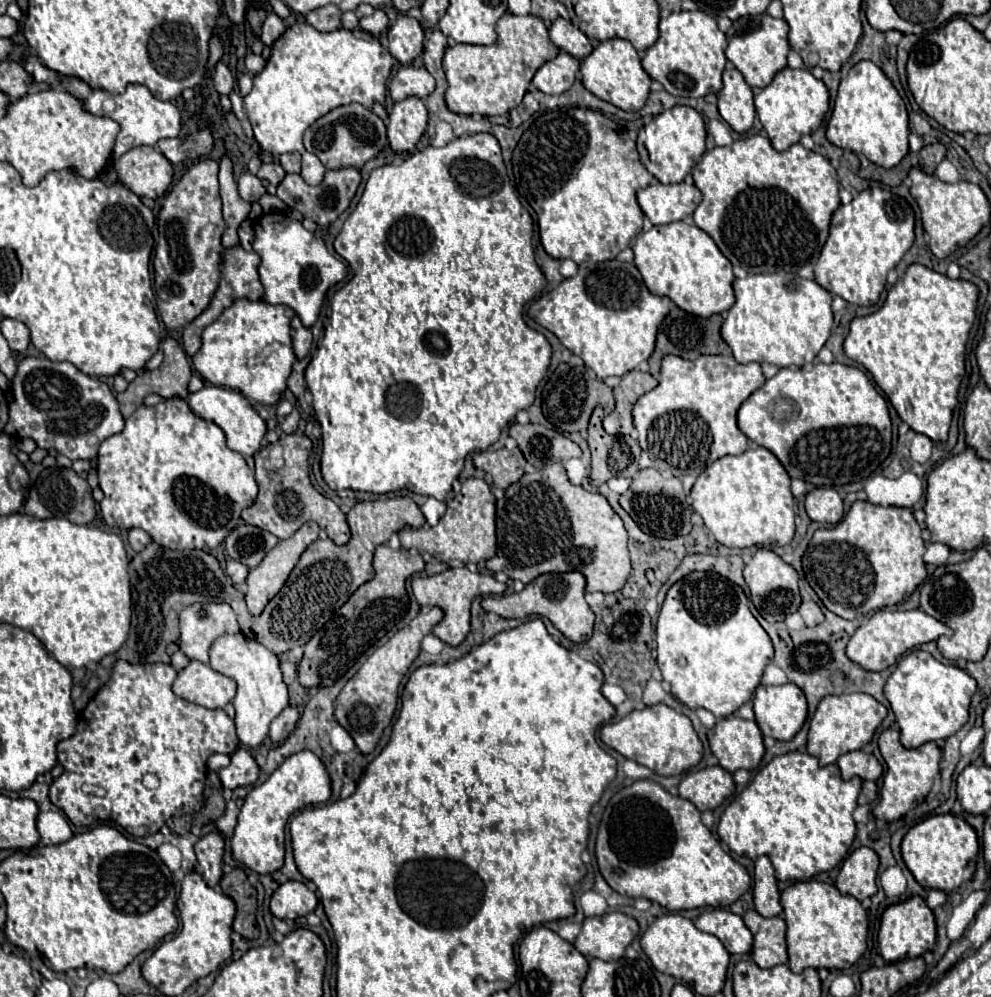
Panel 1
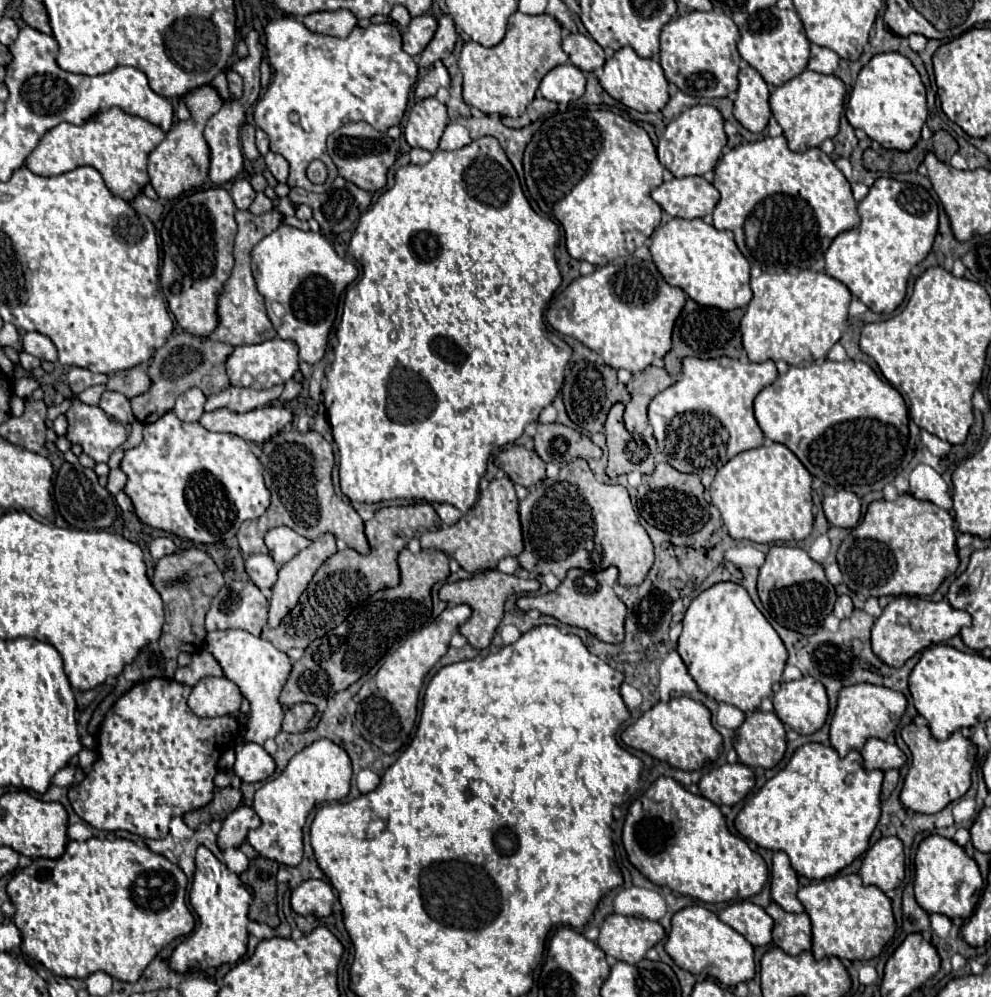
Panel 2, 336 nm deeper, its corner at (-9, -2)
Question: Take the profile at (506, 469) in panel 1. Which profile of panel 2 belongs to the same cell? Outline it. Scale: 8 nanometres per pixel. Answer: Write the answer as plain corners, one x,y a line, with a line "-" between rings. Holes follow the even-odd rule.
517,445
501,451
495,457
495,465
503,469
513,483
519,483
523,487
531,487
545,477
545,463
541,457
535,451

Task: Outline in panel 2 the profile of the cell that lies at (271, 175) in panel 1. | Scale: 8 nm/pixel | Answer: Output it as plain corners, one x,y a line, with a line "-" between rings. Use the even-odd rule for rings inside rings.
269,151
265,155
265,163
267,163
267,169
273,173
273,177
277,179
277,183
285,183
287,181
287,175
289,175
289,163
285,157

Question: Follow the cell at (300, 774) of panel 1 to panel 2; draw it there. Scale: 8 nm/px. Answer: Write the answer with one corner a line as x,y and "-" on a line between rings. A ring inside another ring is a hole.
319,739
311,743
289,761
285,771
277,779
257,789
253,799
253,809
261,819
261,827
249,831
247,841
259,855
267,859
273,859
289,867
299,865
303,859
301,831
309,811
319,803
343,799
349,793
349,783
351,783
351,761
347,753
329,739

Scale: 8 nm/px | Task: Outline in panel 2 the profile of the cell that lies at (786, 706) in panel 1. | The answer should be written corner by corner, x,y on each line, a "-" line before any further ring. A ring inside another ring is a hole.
809,675
797,681
781,683
779,691
773,695
773,707
775,715
799,735
819,731
829,713
823,683

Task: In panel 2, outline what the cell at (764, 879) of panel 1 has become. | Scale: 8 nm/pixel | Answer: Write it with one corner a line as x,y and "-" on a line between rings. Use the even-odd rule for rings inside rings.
783,851
773,855
771,867
771,897
787,913
803,913
803,905
797,899
797,873
789,863
789,857

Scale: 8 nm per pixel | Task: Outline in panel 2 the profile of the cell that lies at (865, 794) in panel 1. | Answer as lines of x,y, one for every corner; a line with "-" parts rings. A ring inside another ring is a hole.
891,769
891,771
885,773
883,789
881,789
881,801
885,801
889,797
889,793
897,787
897,781
899,781
899,771
897,769

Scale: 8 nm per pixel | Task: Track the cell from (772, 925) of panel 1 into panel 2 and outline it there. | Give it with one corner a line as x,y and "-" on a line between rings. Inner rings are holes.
771,903
767,915
773,917
773,943
783,949
787,955
799,955
811,951
811,921
807,913
787,913
777,903

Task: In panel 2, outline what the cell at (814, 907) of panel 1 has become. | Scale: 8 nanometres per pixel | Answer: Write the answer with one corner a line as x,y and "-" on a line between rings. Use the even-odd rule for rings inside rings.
859,875
829,877
821,883
801,887
799,893
797,893
797,899
803,903
805,913
811,919
813,957
815,959
823,959
823,957
833,955
833,957
849,959
849,961
869,961
869,959
877,957
881,953
883,945
895,935
895,919
893,919
893,911
891,911
891,901
877,887
865,887
861,883

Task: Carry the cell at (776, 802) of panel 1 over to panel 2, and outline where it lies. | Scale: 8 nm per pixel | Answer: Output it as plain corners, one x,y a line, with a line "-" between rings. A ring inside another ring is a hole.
807,743
799,747
785,769
781,769
773,779
769,779
739,811
735,819
735,829
745,837
755,841
759,847
771,851
785,851
793,869
807,879
827,879
839,873
843,867
853,863
869,847
869,837
879,821
883,773
869,771
863,765
859,751
849,751
847,757
839,757
833,747
821,743

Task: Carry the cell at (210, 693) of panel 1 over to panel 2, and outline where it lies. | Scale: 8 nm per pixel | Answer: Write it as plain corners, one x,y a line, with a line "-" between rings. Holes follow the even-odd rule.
205,677
193,687
189,695
189,709
199,717
219,717
237,713
241,701
243,695
239,687
227,677

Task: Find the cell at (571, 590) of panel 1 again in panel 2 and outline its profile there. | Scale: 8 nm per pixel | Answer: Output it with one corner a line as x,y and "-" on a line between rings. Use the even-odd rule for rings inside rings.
609,567
609,569
599,571
599,573
589,573
583,569
571,569
555,591
549,591
545,595
535,595
535,597
533,595
519,597
517,607
523,611
537,609
545,615
559,619
561,623
581,627
605,643
621,643
623,641
625,605
613,593
615,583
617,583
617,569
615,567

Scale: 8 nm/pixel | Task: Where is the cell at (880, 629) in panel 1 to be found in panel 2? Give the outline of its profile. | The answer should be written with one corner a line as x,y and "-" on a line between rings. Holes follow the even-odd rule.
895,597
885,609
883,615
875,621
871,629
873,653
887,663
889,667
903,667
917,651
923,651
931,645
943,643
959,635
961,627
969,625
971,617
965,611
953,609
947,601
927,601
921,597

